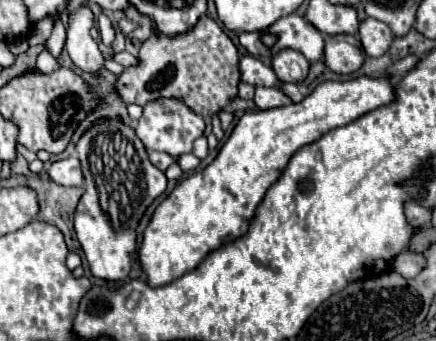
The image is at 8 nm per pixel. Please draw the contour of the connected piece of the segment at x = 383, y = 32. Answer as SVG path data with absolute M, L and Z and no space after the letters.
M366 18L360 24L358 38L360 38L360 42L364 46L364 52L368 56L382 56L388 50L394 36L384 22L380 22L376 18Z

